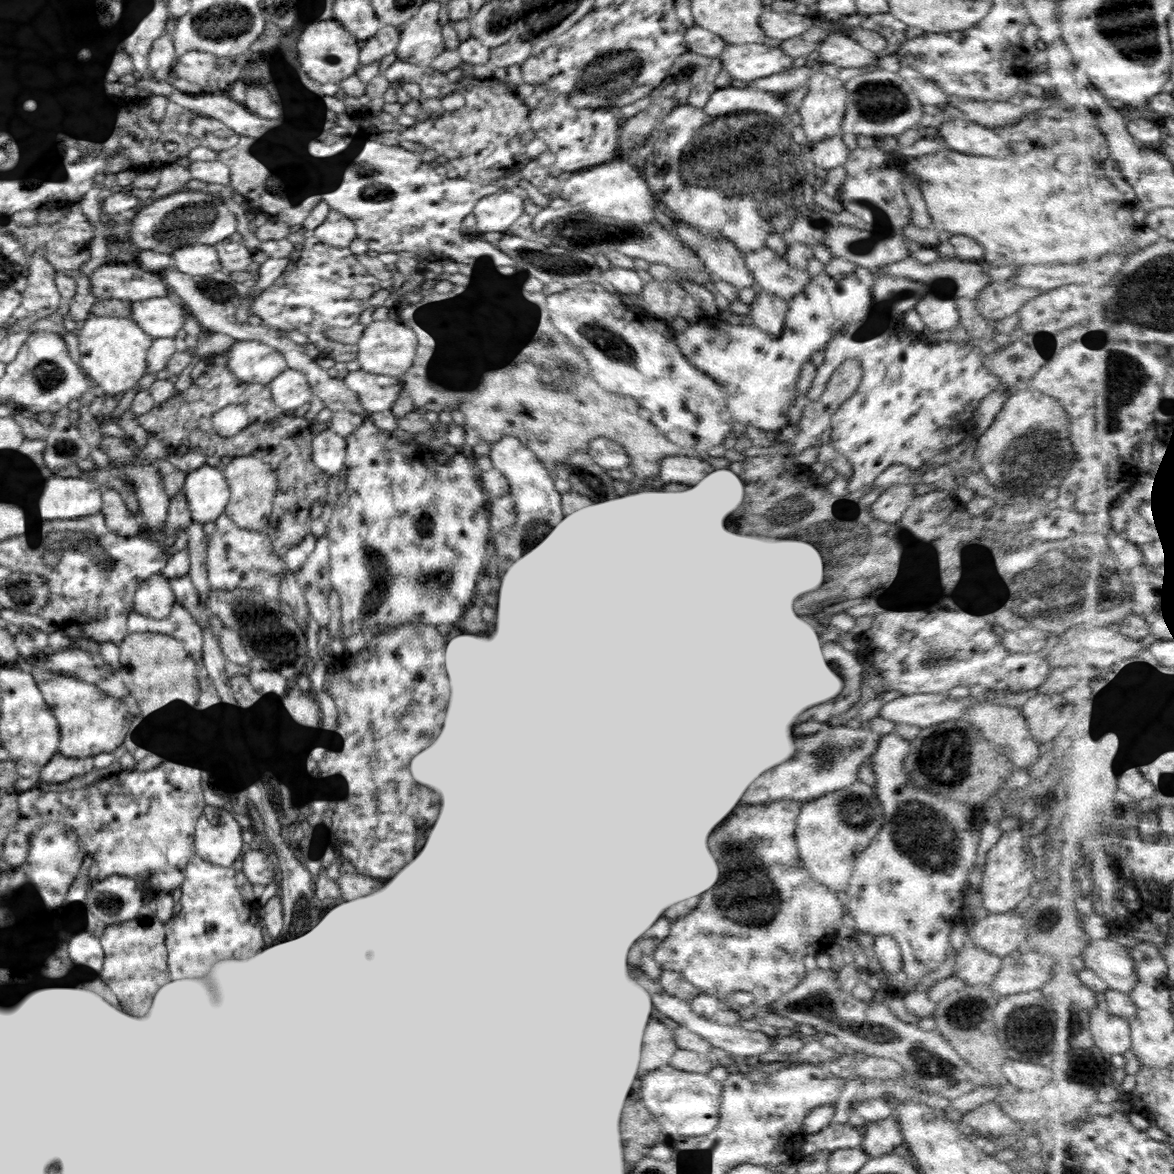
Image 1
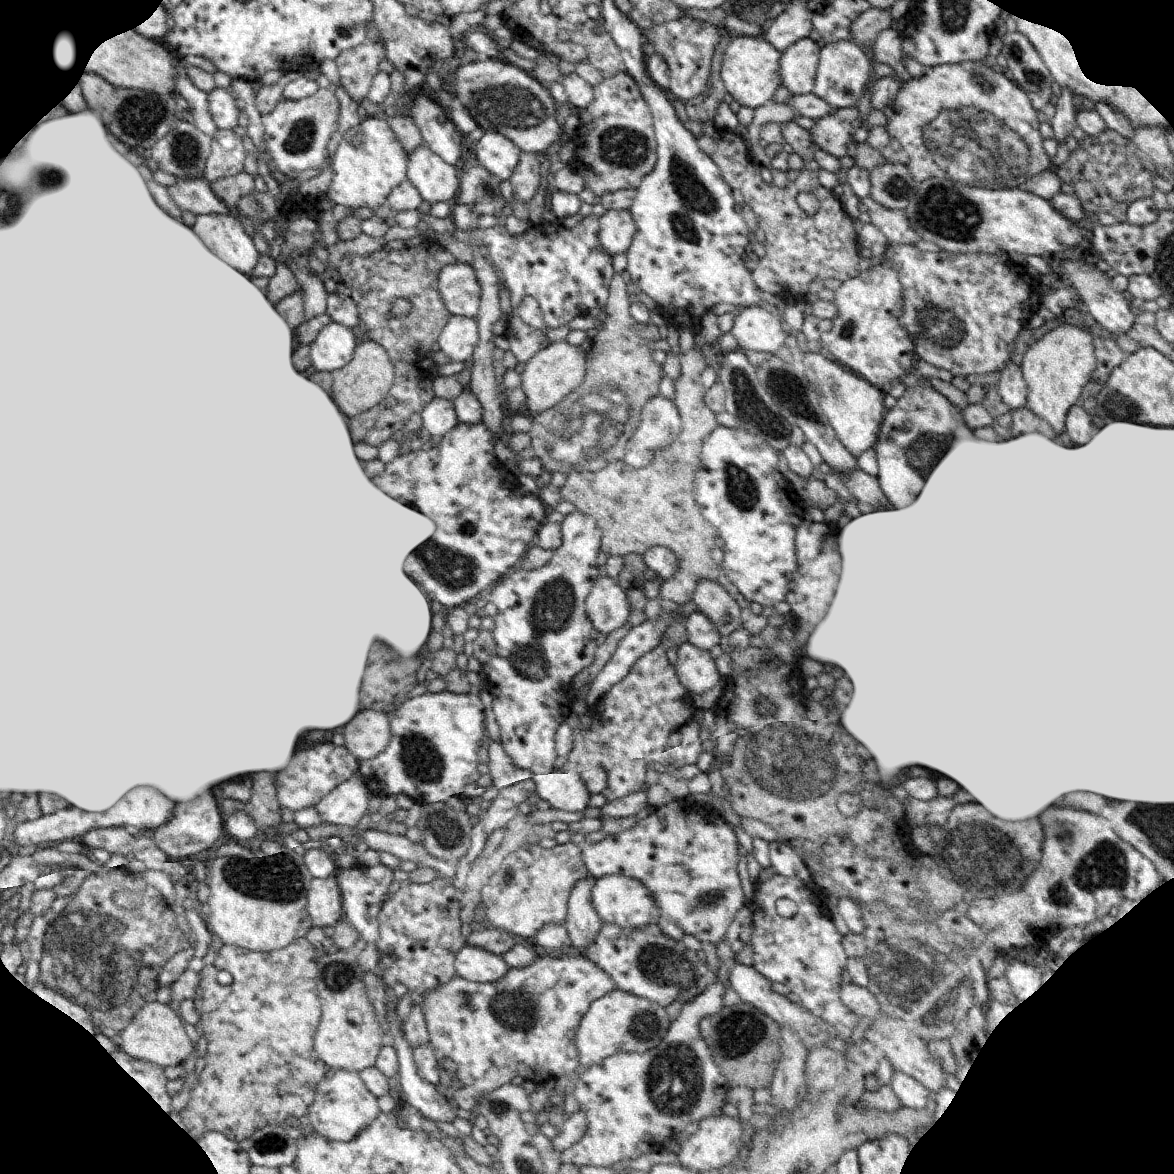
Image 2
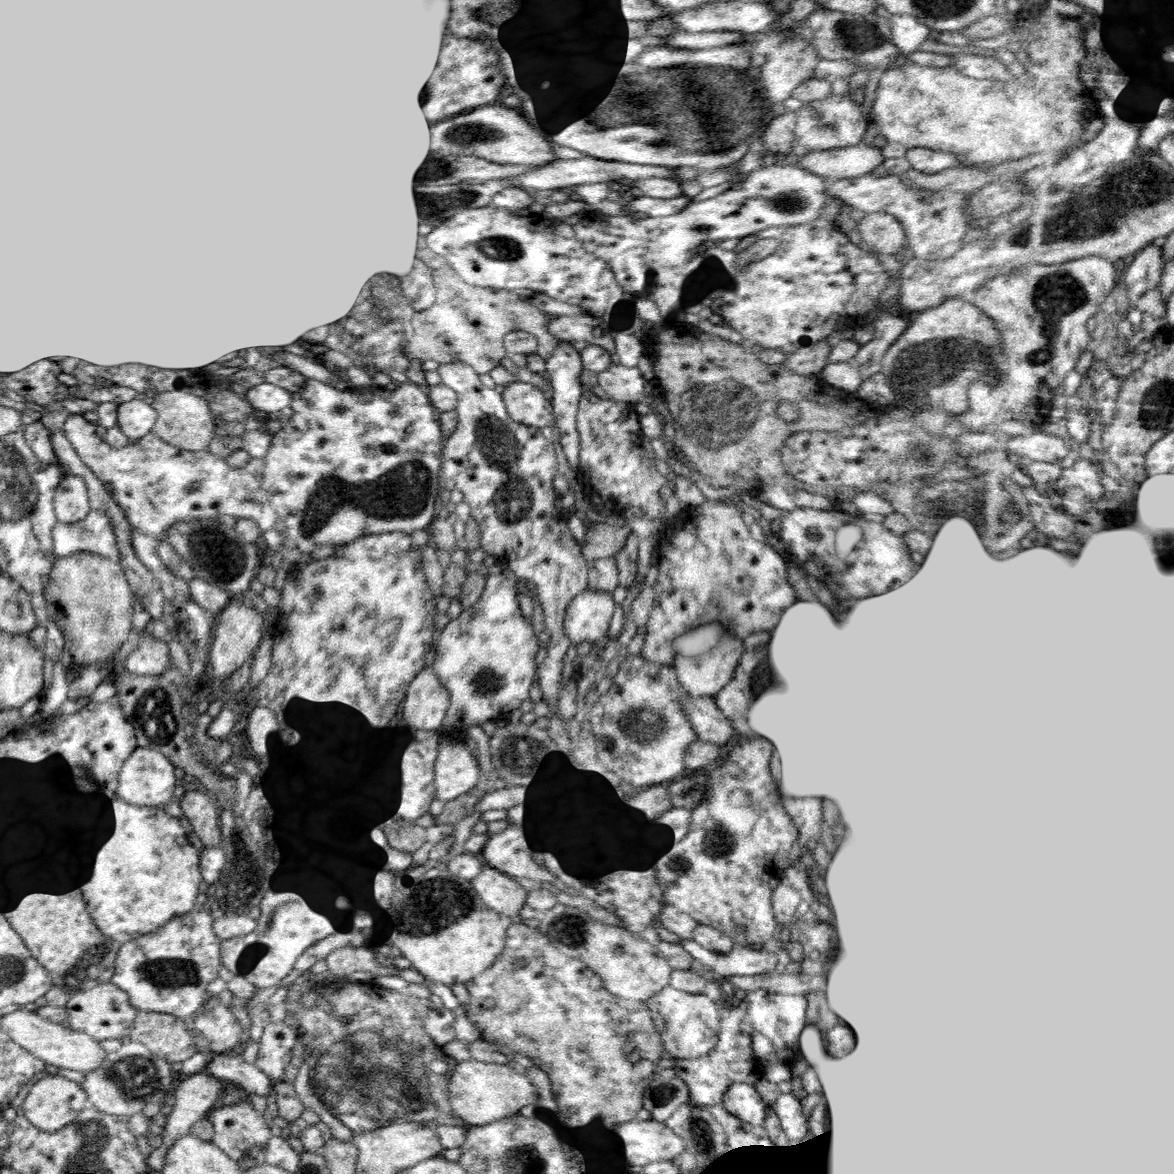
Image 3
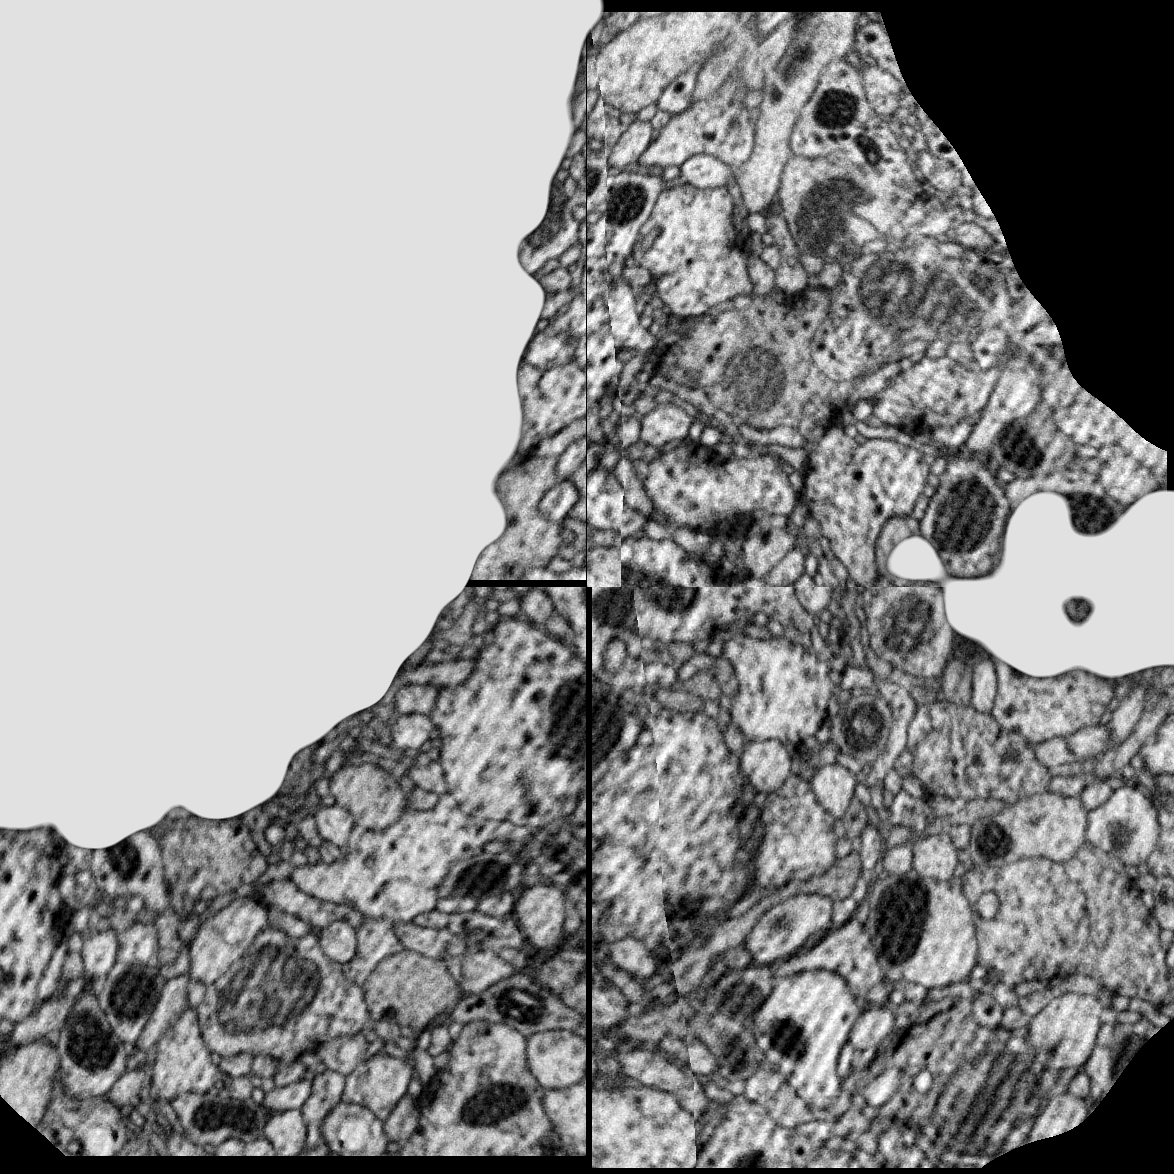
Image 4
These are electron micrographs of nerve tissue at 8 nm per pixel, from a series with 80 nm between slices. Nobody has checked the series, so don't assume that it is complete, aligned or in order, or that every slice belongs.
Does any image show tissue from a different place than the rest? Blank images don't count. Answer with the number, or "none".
none

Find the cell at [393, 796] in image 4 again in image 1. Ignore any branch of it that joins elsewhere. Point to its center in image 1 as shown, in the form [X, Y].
[253, 488]

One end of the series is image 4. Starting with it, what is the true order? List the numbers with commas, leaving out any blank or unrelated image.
4, 3, 2, 1

